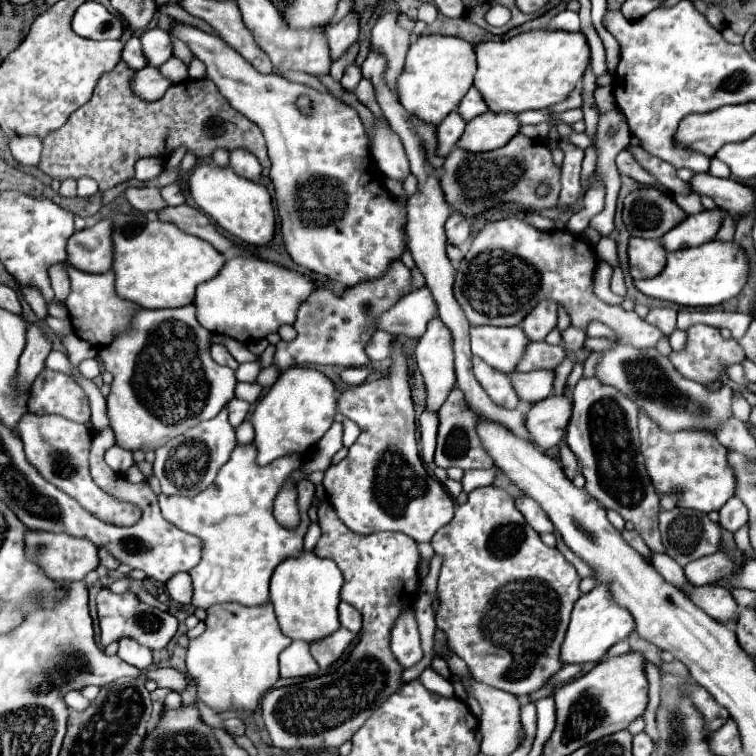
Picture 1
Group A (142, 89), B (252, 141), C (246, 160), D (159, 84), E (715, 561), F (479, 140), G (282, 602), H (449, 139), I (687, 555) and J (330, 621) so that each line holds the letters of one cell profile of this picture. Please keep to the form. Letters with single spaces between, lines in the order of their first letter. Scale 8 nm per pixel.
A D
B
C
E
F
G J
H
I

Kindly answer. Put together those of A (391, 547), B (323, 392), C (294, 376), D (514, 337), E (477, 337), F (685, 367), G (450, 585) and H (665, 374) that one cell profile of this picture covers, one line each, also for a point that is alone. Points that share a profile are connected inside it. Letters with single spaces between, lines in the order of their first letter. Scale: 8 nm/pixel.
A
B C
D E
F
G
H

